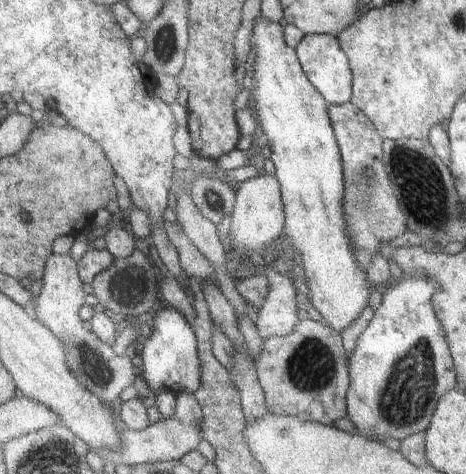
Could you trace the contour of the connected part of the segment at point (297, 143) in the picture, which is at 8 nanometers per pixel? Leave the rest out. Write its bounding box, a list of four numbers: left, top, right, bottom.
[251,18,373,336]

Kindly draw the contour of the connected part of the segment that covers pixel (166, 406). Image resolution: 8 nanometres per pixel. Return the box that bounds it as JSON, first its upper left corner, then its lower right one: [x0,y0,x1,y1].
[140,306,201,419]

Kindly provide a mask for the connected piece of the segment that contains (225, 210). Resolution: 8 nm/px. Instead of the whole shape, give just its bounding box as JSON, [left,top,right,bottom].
[192,178,236,226]

